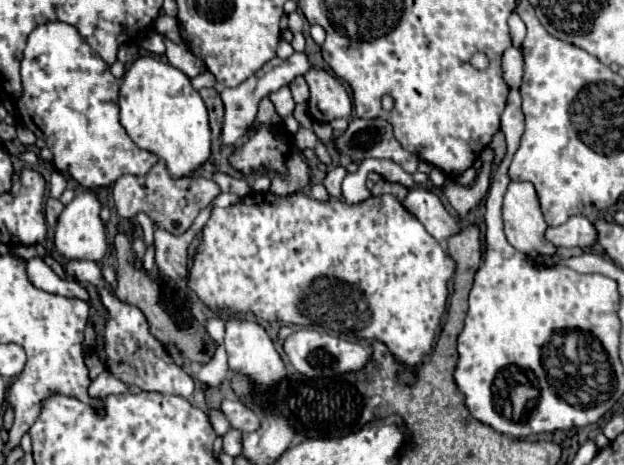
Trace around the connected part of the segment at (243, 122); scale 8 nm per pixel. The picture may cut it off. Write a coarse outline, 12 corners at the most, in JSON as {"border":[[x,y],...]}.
{"border":[[306,54],[272,58],[236,88],[220,92],[220,142],[236,144],[258,102],[308,70]]}

